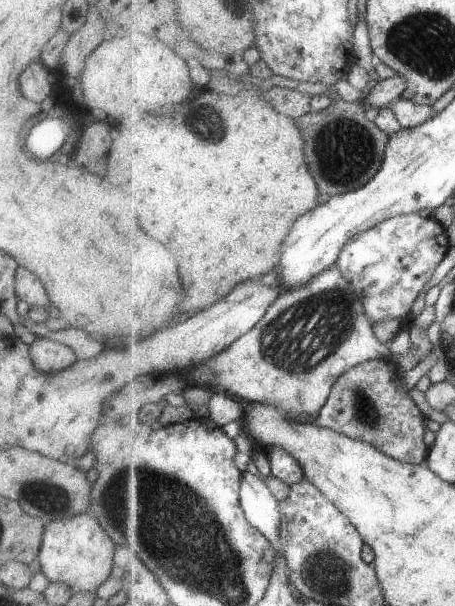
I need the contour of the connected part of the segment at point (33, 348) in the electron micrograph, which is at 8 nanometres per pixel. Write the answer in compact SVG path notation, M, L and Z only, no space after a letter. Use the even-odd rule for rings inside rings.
M39 336L30 344L27 355L33 368L41 374L58 373L77 361L69 347Z

